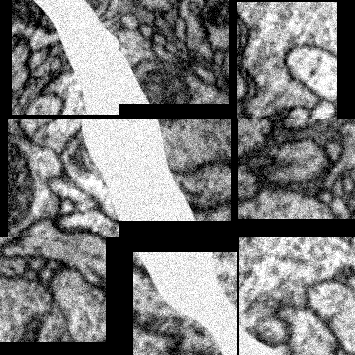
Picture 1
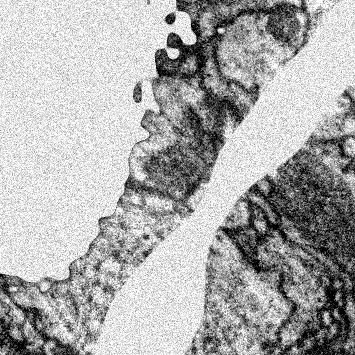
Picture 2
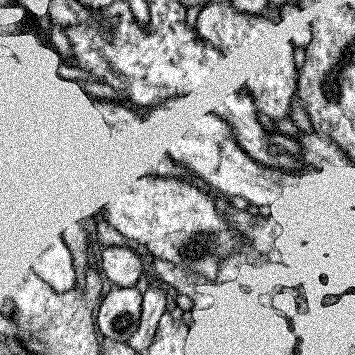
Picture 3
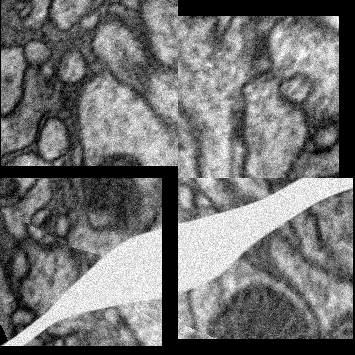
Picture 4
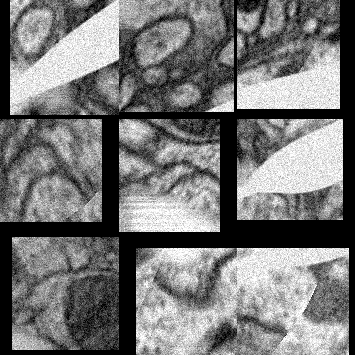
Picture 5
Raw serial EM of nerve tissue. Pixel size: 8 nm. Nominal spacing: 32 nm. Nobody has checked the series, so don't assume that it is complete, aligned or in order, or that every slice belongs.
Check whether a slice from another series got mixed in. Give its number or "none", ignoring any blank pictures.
2

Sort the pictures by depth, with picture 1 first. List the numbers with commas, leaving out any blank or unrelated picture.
1, 4, 5, 3

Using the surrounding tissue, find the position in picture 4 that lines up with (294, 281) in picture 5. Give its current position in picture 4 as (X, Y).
(112, 134)

